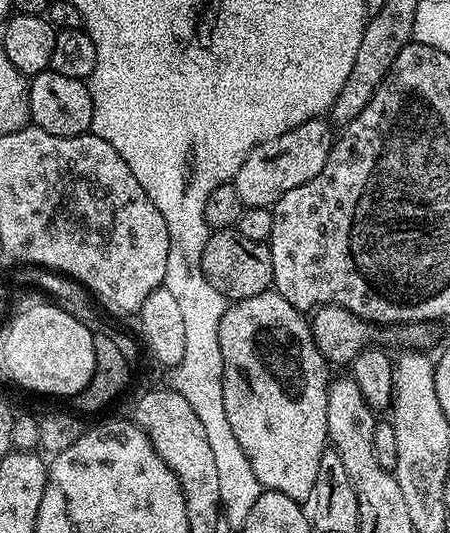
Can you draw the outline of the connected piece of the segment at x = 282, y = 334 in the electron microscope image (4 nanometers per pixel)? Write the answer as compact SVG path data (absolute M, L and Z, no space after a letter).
M274 289L266 290L264 294L249 296L240 302L231 302L221 316L221 328L217 332L217 340L221 344L221 360L223 361L223 399L225 400L225 416L229 419L229 428L233 428L233 436L237 436L237 444L241 444L241 452L249 460L253 468L253 476L257 476L263 490L285 493L300 504L306 503L317 484L317 464L321 464L323 451L328 449L327 440L327 387L329 364L324 360L323 353L313 340L313 332L308 315L298 310L285 296L275 293Z

